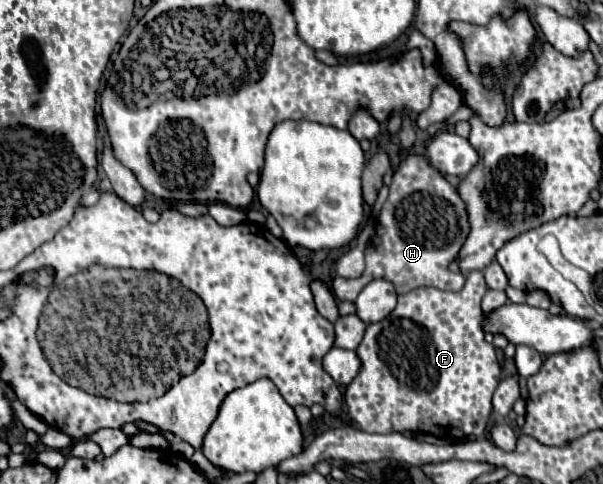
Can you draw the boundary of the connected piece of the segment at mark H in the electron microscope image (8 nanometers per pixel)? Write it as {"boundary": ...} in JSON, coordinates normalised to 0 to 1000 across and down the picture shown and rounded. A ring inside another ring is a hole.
{"boundary":[[[677,318],[660,343],[643,413],[637,417],[624,459],[624,488],[617,508],[607,508],[607,558],[594,574],[554,574],[551,599],[561,620],[587,624],[594,603],[617,579],[633,574],[653,587],[660,607],[700,591],[720,591],[730,599],[763,599],[769,570],[743,558],[743,545],[756,533],[776,488],[776,446],[766,409],[753,384],[733,368],[733,360],[710,339],[703,322]]]}

